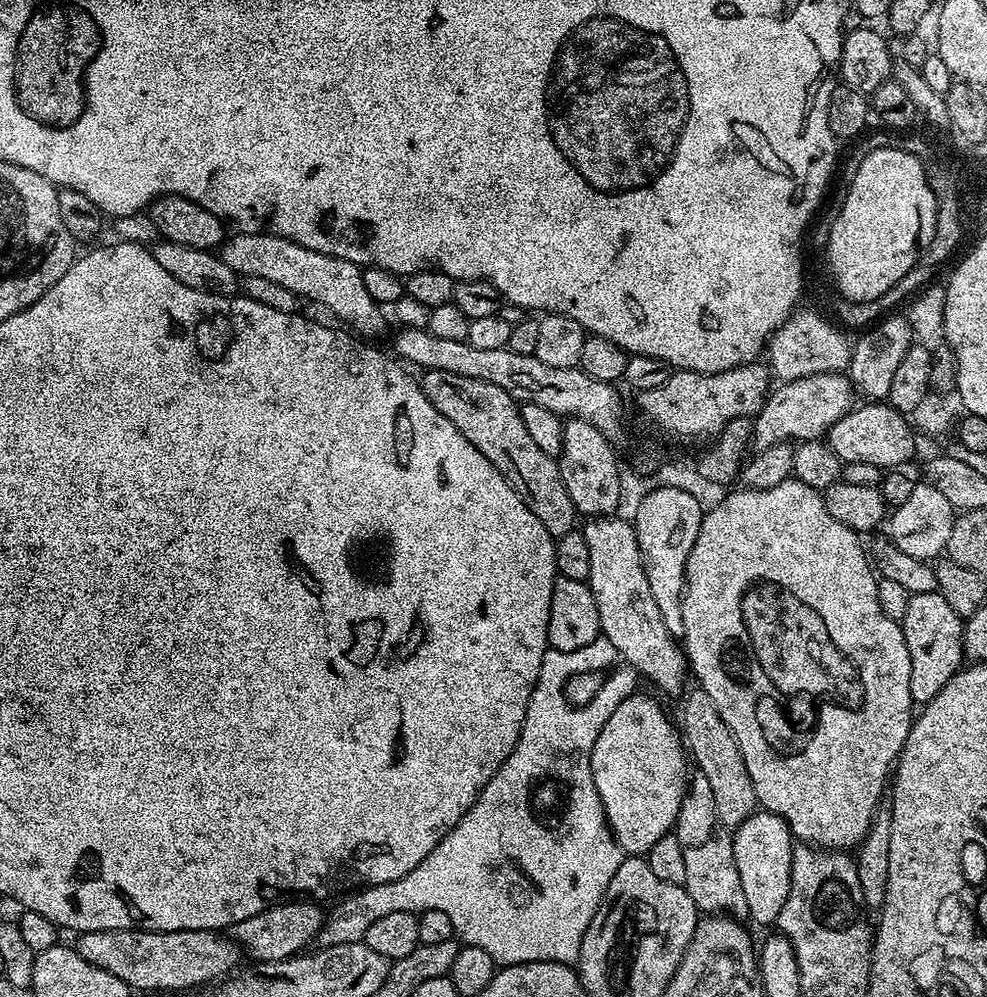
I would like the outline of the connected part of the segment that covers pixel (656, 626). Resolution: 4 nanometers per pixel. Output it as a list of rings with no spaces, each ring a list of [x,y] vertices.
[[[616,514],[593,516],[585,523],[588,525],[583,525],[582,528],[586,538],[586,550],[590,550],[590,574],[586,583],[598,606],[601,633],[614,646],[617,657],[623,660],[629,669],[641,672],[654,687],[661,688],[666,695],[679,697],[685,691],[684,672],[686,676],[689,671],[688,661],[677,637],[671,636],[666,630],[662,616],[658,614],[658,606],[654,606],[654,594],[650,594],[650,582],[646,582],[644,563],[638,550],[636,529],[629,521],[627,524],[618,517]]]

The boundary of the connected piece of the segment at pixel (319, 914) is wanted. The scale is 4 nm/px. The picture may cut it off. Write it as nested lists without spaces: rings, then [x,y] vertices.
[[[296,898],[291,902],[269,904],[266,910],[233,924],[230,929],[231,939],[240,945],[245,957],[253,956],[256,962],[265,960],[285,960],[301,953],[320,935],[320,928],[326,919],[325,909],[320,909],[316,902],[305,902]]]

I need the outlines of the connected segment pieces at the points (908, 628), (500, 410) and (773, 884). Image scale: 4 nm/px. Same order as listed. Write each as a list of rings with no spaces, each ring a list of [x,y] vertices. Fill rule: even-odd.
[[[935,591],[909,595],[902,627],[906,650],[910,650],[910,694],[917,705],[923,706],[934,699],[965,663],[964,620]]]
[[[427,370],[419,377],[420,389],[430,398],[430,406],[438,410],[438,414],[450,418],[454,426],[481,454],[489,460],[506,478],[508,485],[530,506],[534,518],[546,526],[548,533],[554,538],[565,536],[577,527],[578,513],[574,502],[570,502],[570,494],[566,494],[566,482],[562,482],[562,474],[557,457],[545,454],[537,444],[530,439],[530,433],[522,422],[520,404],[502,386],[490,386],[490,382],[482,382],[478,378],[462,378],[462,374],[449,374],[447,370]]]
[[[757,810],[741,820],[739,826],[731,833],[734,850],[734,866],[738,866],[738,878],[742,878],[742,894],[746,894],[748,907],[747,919],[756,924],[775,925],[782,914],[782,906],[786,906],[786,894],[789,893],[789,880],[792,873],[792,849],[794,837],[782,818],[772,812]]]

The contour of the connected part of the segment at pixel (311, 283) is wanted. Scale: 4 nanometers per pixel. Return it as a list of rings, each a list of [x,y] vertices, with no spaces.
[[[242,232],[229,235],[218,249],[218,255],[238,277],[266,278],[278,286],[286,286],[295,296],[305,301],[313,300],[328,312],[333,312],[341,325],[347,326],[361,338],[372,338],[384,328],[385,309],[370,298],[362,283],[361,265],[346,258],[334,258],[318,250],[310,250],[290,238],[275,236],[269,232]]]

